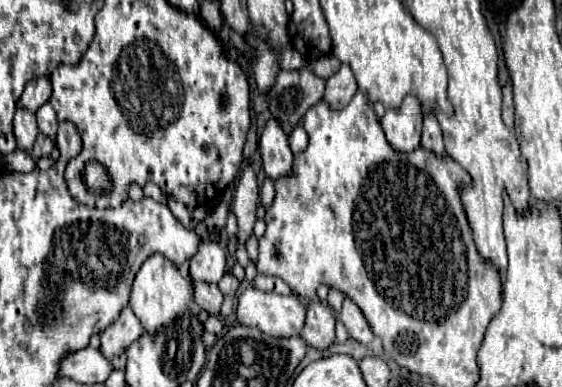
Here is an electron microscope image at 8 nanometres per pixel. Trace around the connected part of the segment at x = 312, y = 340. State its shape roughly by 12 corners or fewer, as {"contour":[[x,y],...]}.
{"contour":[[312,300],[300,336],[312,348],[334,342],[334,314]]}

